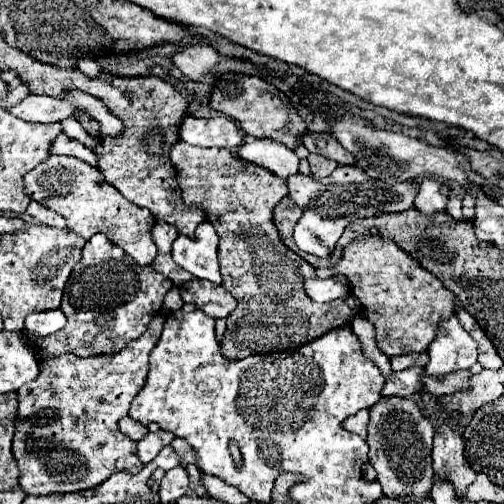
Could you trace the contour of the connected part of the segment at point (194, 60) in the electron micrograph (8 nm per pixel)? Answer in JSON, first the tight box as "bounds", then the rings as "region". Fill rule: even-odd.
{"bounds":[172,42,218,80],"region":[[[208,42],[190,44],[172,54],[172,64],[178,66],[188,78],[200,80],[202,74],[210,72],[218,64],[218,52]]]}

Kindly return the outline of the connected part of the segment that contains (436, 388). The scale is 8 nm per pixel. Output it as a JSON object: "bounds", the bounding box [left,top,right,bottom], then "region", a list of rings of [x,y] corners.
{"bounds":[420,370,470,396],"region":[[[456,370],[454,374],[448,374],[444,378],[432,378],[426,372],[422,372],[420,384],[422,384],[422,392],[428,392],[432,396],[446,396],[456,390],[462,390],[464,382],[468,382],[468,378],[470,378],[468,370]]]}

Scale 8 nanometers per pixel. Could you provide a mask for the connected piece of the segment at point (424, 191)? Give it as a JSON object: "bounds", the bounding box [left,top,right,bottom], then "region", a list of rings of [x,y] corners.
{"bounds":[414,178,448,214],"region":[[[424,178],[420,184],[420,190],[416,194],[416,202],[414,206],[422,212],[422,214],[436,214],[436,212],[444,212],[448,204],[448,196],[442,196],[438,190],[438,182],[432,178]]]}

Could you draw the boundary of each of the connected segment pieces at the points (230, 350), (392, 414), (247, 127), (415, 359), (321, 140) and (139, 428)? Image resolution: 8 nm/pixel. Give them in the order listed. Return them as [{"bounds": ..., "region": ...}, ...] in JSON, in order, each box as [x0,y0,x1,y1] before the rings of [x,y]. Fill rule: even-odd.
[{"bounds":[170,140,354,360],"region":[[[182,140],[176,146],[172,146],[170,160],[178,170],[184,200],[188,204],[192,202],[200,206],[206,214],[206,220],[216,228],[220,236],[218,260],[222,264],[222,276],[224,276],[222,284],[238,302],[236,310],[228,318],[228,330],[222,342],[222,354],[226,358],[240,360],[250,354],[270,354],[278,350],[300,348],[320,338],[322,334],[352,322],[354,312],[344,300],[318,304],[312,298],[308,298],[308,294],[304,294],[304,280],[316,276],[314,268],[280,242],[278,230],[272,222],[276,202],[280,202],[288,194],[286,180],[276,178],[268,174],[268,170],[238,158],[238,154],[234,154],[228,148],[196,148]]]},{"bounds":[368,398,434,502],"region":[[[380,398],[370,408],[370,424],[368,424],[368,462],[376,470],[376,480],[382,484],[384,496],[394,500],[406,500],[406,502],[422,502],[430,496],[432,490],[432,438],[434,428],[432,424],[422,416],[416,402],[408,398]]]},{"bounds":[210,72,306,150],"region":[[[224,72],[216,76],[210,94],[210,108],[236,120],[246,134],[254,138],[272,138],[276,142],[286,144],[292,150],[296,148],[298,138],[306,132],[306,122],[298,118],[288,98],[278,88],[264,82],[260,76],[246,76],[236,72]]]},{"bounds":[392,352,428,370],"region":[[[422,352],[422,354],[402,354],[402,356],[396,356],[396,358],[392,358],[392,370],[406,370],[406,368],[410,368],[410,366],[420,366],[420,368],[424,368],[426,366],[426,362],[428,362],[428,356],[426,356],[426,352]]]},{"bounds":[302,132,356,164],"region":[[[308,132],[308,134],[304,134],[302,144],[308,148],[308,152],[332,158],[338,164],[354,164],[356,162],[356,158],[352,158],[352,154],[344,146],[340,146],[336,142],[336,138],[332,138],[328,132]]]},{"bounds":[120,416,148,442],"region":[[[126,416],[126,418],[120,420],[120,430],[122,430],[128,438],[132,438],[134,442],[138,442],[140,438],[144,438],[144,436],[148,434],[148,428],[146,428],[144,424],[132,420],[130,416]]]}]

